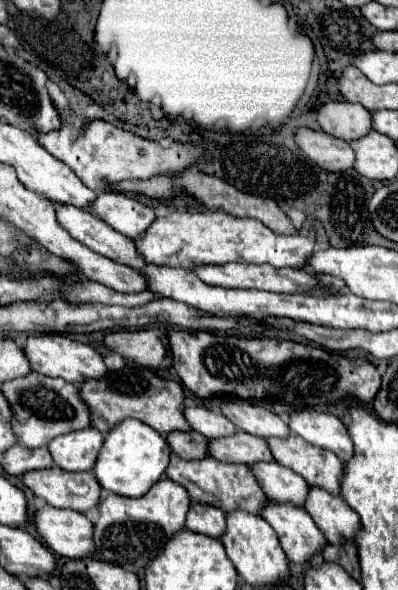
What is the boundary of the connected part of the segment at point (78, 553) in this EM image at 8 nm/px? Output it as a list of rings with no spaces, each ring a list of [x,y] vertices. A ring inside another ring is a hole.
[[[45,505],[33,513],[33,523],[47,547],[67,559],[81,559],[95,551],[93,523],[79,511]]]

